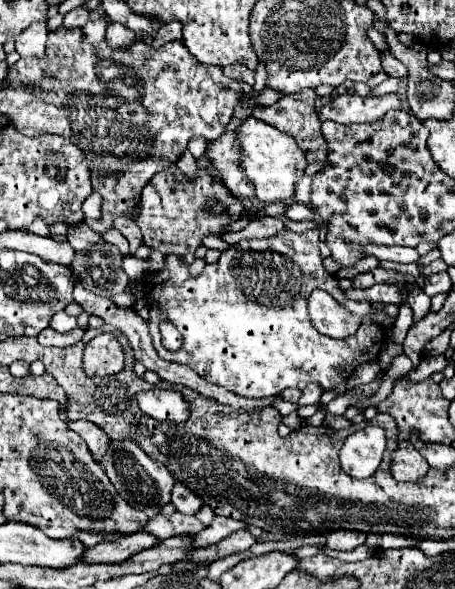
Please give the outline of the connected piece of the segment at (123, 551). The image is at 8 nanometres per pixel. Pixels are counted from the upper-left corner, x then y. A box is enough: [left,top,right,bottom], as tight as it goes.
[82,532,158,564]

